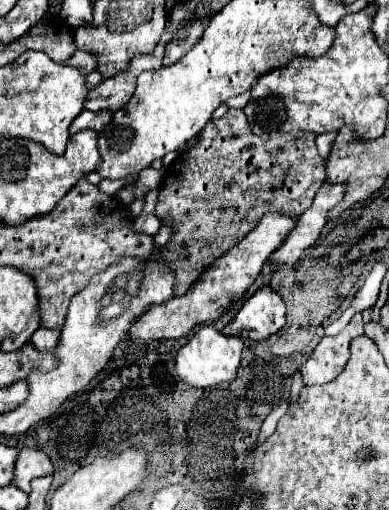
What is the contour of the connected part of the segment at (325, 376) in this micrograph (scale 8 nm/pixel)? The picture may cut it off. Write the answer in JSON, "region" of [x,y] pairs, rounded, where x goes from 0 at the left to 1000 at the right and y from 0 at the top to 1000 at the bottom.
{"region":[[[910,618],[905,629],[864,661],[833,661],[797,704],[776,716],[771,731],[787,755],[848,751],[884,727],[900,704],[900,673],[936,653],[931,618]]]}

